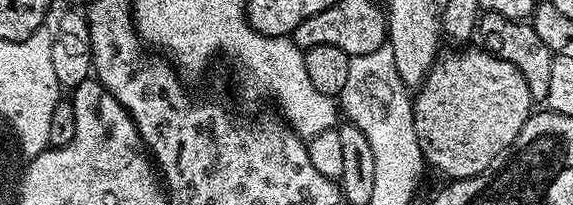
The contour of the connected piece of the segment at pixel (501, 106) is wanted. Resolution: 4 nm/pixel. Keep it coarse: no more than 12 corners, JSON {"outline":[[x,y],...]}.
{"outline":[[445,50],[412,99],[424,162],[485,174],[534,111],[526,77]]}

